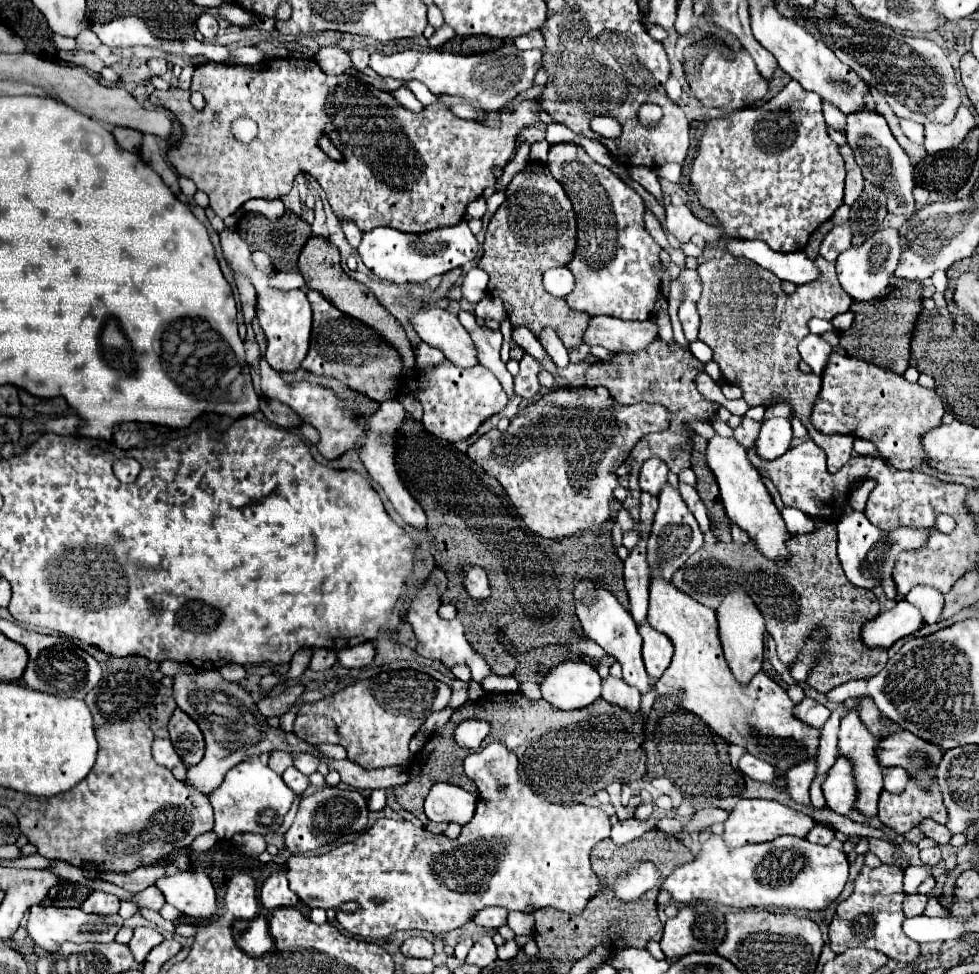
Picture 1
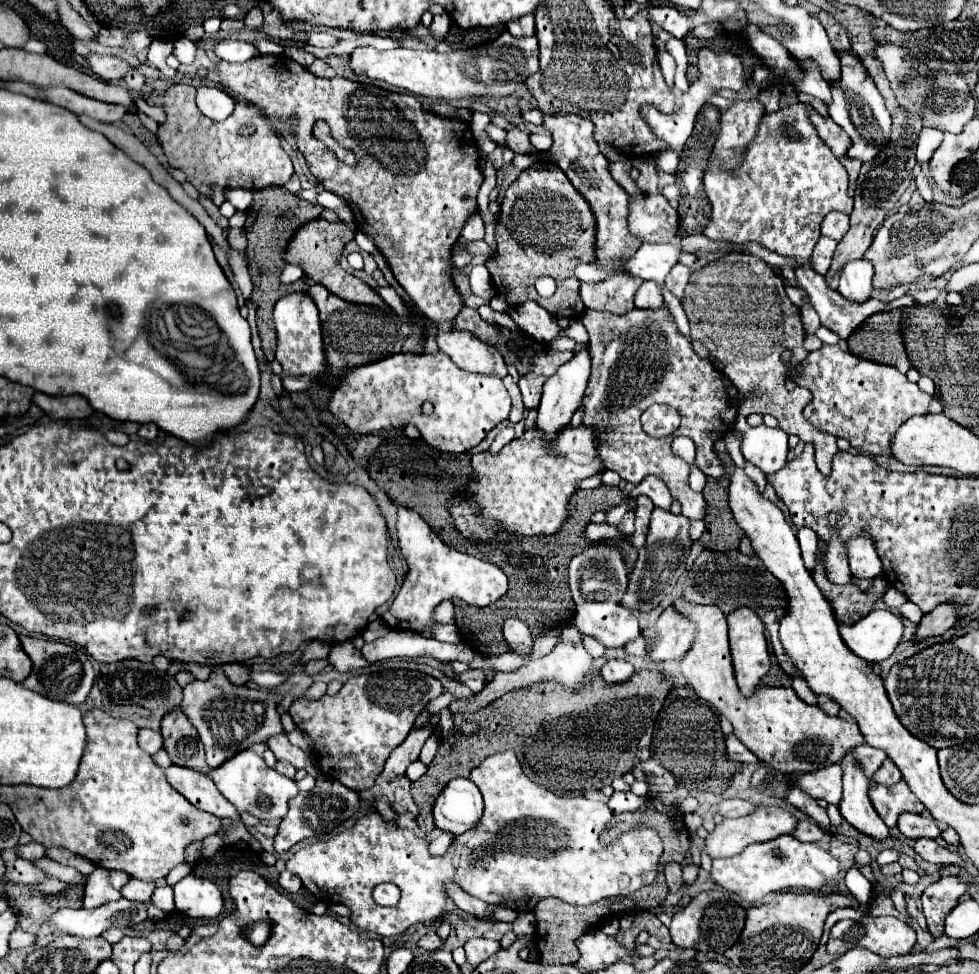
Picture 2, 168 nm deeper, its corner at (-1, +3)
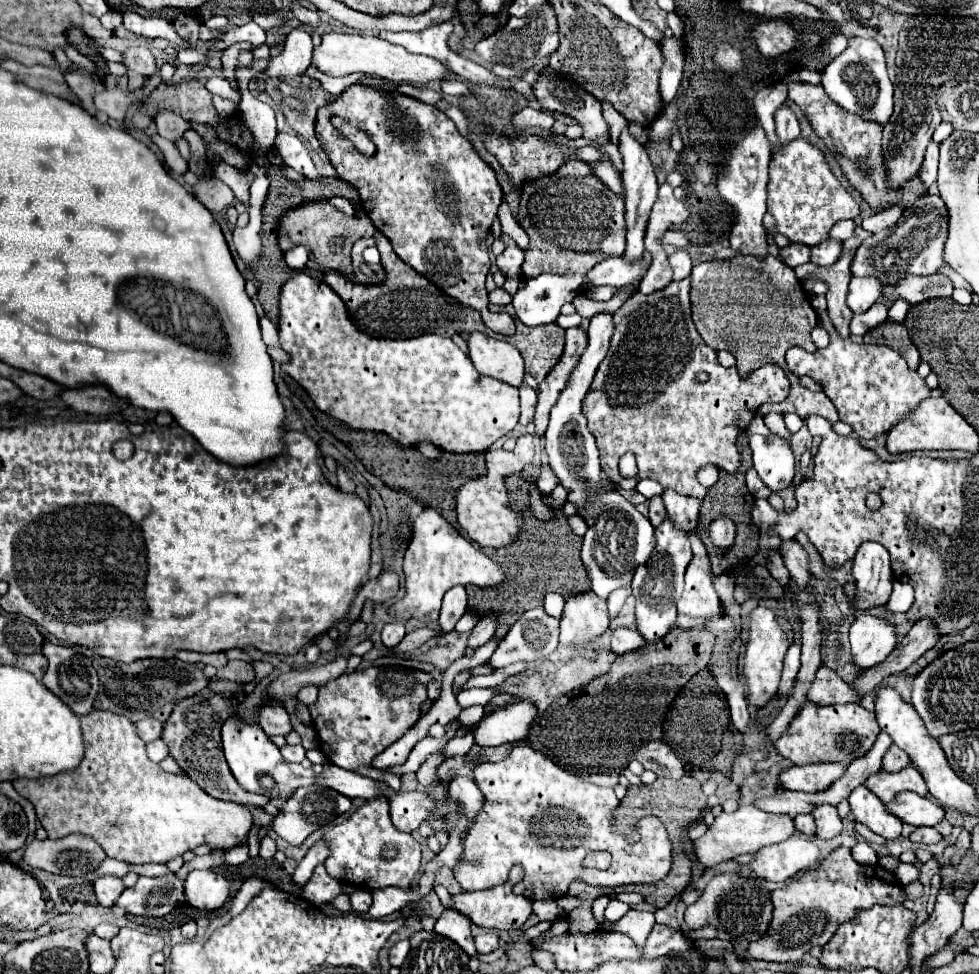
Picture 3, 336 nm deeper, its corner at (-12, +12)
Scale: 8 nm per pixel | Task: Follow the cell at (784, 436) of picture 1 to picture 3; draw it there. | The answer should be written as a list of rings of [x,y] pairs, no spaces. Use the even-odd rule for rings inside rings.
[[[772,433],[770,437],[764,435],[749,435],[748,443],[754,453],[754,469],[758,471],[760,479],[772,489],[780,491],[788,487],[794,479],[794,453],[790,441]]]

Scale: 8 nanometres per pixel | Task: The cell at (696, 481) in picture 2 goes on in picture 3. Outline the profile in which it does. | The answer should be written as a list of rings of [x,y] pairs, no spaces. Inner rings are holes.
[[[708,465],[708,467],[704,467],[704,469],[698,473],[698,477],[700,477],[700,483],[702,483],[704,487],[712,487],[712,485],[718,481],[718,469],[712,467],[712,465]]]

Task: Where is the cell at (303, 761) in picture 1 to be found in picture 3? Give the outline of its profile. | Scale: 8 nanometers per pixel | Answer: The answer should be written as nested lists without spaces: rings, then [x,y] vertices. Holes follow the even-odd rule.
[[[274,705],[272,709],[264,709],[264,713],[258,713],[260,725],[268,735],[282,735],[286,737],[292,731],[292,721],[286,709],[280,709],[280,705]]]

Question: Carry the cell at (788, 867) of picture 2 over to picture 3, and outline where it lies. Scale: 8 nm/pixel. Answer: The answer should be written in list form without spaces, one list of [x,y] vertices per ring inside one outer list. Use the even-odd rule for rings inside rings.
[[[792,835],[782,843],[762,847],[748,863],[752,873],[770,883],[782,883],[798,871],[812,869],[820,863],[820,849],[802,835]]]

